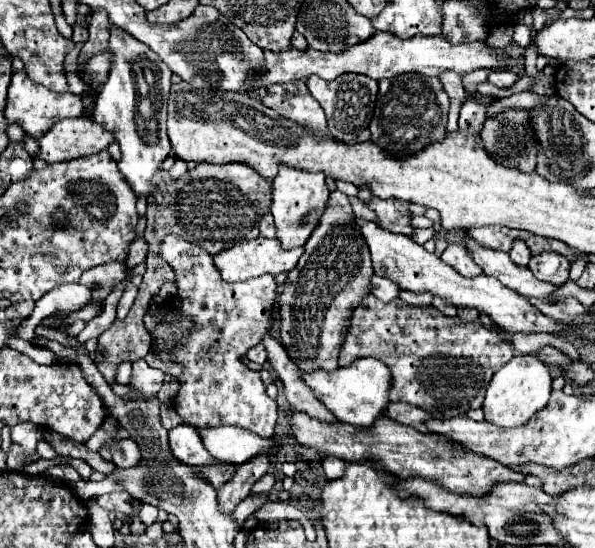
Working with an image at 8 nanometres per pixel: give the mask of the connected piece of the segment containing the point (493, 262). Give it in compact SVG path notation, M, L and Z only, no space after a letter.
M464 231L464 245L468 247L468 251L472 253L474 261L484 269L486 275L496 277L504 287L524 295L524 297L538 297L538 299L546 299L552 301L552 293L558 289L552 283L544 283L538 281L530 269L526 267L518 267L510 261L510 255L504 251L492 251L486 249L482 245L476 245Z

